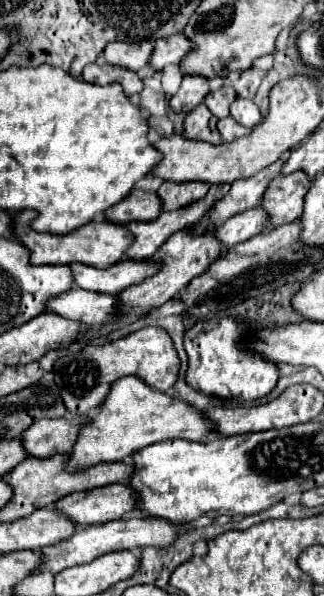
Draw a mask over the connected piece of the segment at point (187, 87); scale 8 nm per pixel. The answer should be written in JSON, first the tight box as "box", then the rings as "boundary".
{"box":[169,77,209,113],"boundary":[[[183,77],[183,83],[179,87],[179,91],[171,97],[169,107],[177,113],[189,113],[191,109],[195,109],[199,103],[203,103],[205,93],[209,91],[207,87],[207,79],[203,77]]]}

